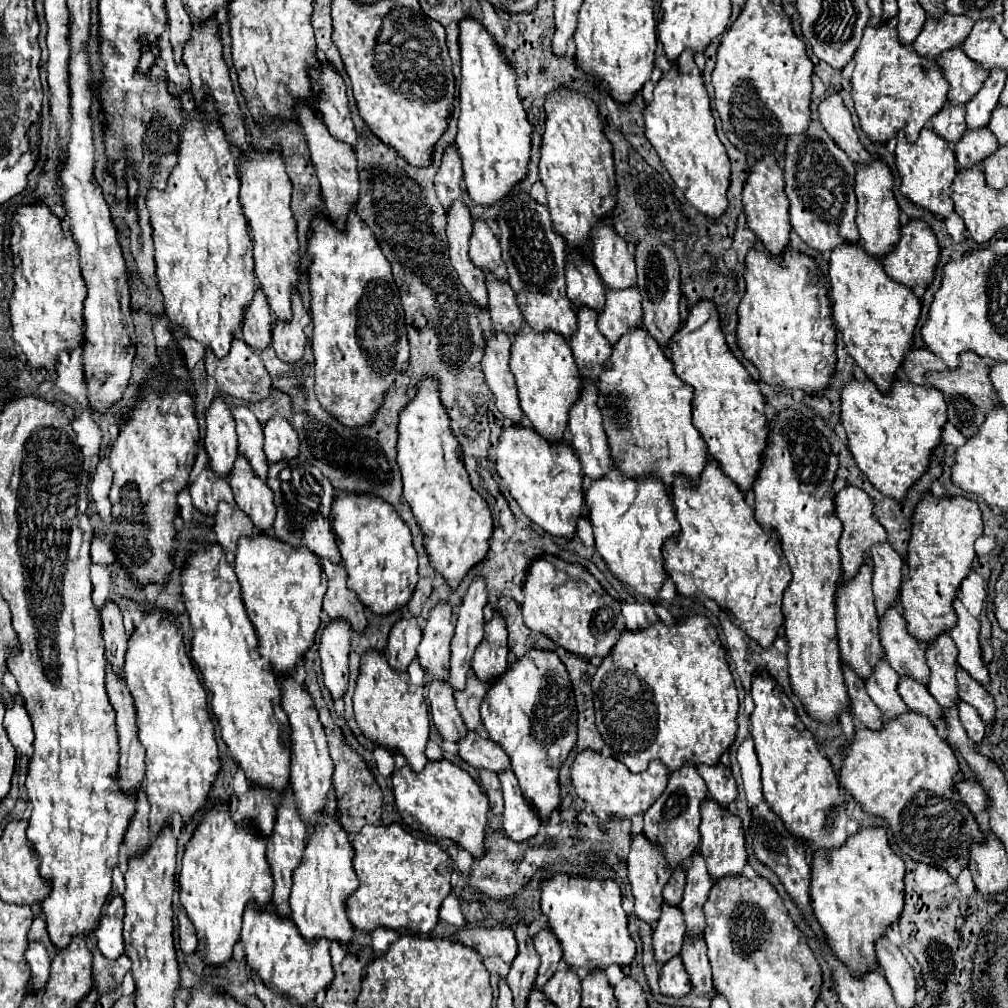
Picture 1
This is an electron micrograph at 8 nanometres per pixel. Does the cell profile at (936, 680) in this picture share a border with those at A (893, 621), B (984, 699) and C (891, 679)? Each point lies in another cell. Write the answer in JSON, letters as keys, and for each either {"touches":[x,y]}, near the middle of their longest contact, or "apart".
{"A":{"touches":[926,664]},"B":{"touches":[956,682]},"C":"apart"}

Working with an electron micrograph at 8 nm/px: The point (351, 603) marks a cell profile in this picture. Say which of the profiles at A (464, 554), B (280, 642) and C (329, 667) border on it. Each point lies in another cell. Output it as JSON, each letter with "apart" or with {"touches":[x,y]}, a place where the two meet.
{"A":"apart","B":{"touches":[326,582]},"C":{"touches":[345,619]}}

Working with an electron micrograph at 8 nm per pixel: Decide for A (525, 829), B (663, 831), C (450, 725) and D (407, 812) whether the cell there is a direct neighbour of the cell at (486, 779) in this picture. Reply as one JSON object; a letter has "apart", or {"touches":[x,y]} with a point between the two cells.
{"A":{"touches":[501,793]},"B":"apart","C":"apart","D":{"touches":[485,795]}}

